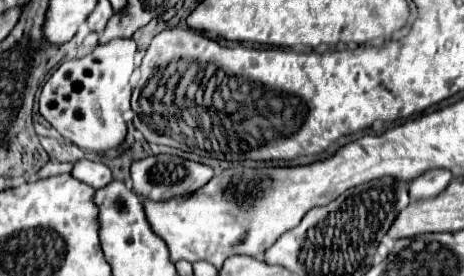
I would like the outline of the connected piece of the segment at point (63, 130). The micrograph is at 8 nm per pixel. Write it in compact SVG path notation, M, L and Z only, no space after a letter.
M113 39L107 45L99 45L93 53L85 55L83 59L71 59L65 61L51 77L49 81L43 85L41 95L39 95L39 113L71 143L75 143L81 149L87 151L109 151L119 147L125 141L127 135L127 127L123 121L123 111L129 109L129 101L131 101L131 73L135 69L133 57L135 57L137 45L131 39Z

